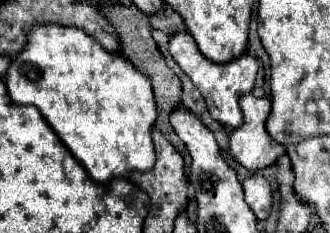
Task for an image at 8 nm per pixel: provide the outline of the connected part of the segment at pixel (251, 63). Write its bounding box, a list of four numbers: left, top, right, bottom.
[168,33,258,129]

